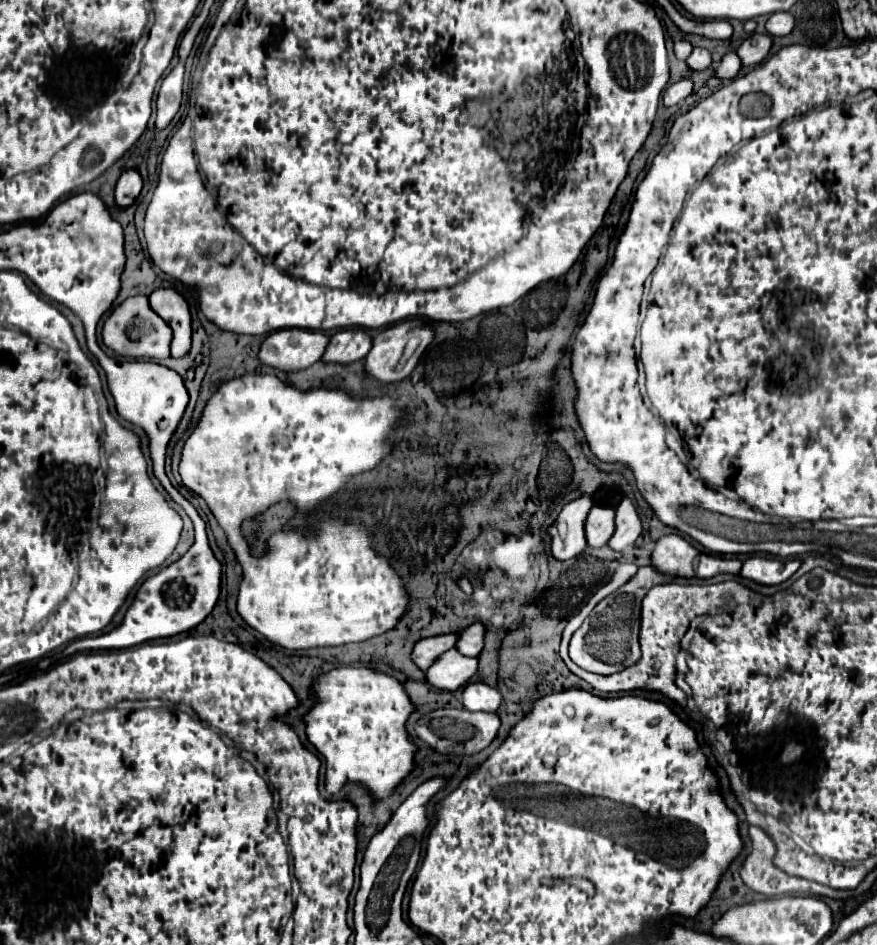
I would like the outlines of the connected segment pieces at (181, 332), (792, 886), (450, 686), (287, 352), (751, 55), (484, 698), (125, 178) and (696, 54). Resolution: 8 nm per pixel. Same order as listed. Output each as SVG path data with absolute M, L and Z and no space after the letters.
M156 289L150 297L150 307L170 325L174 337L170 345L172 357L182 357L190 349L190 309L186 299L174 289Z
M750 827L750 839L752 839L752 853L748 855L748 859L744 861L744 867L740 871L744 883L752 889L758 891L766 897L784 897L784 895L822 895L822 897L832 897L832 899L846 899L846 897L854 897L854 889L850 891L838 891L838 889L830 889L826 885L820 883L812 883L808 879L800 879L800 877L792 877L788 873L784 873L782 869L776 869L776 865L772 865L772 857L776 855L776 845L772 841L772 837L768 837L766 831L762 831L760 827Z
M450 649L444 653L444 657L438 657L432 667L424 671L426 681L444 691L456 691L468 683L468 679L476 673L478 659L460 655L456 649Z
M284 329L270 333L260 345L258 359L282 373L296 373L314 365L328 345L324 333Z
M752 33L748 39L742 41L742 45L738 47L738 57L742 61L744 67L750 65L758 65L766 59L768 51L772 47L772 37L770 35L760 35L760 33Z
M472 681L462 689L462 705L468 711L496 711L500 705L500 693L498 689Z
M124 171L122 177L116 183L116 191L114 191L114 201L118 209L126 209L130 207L138 193L142 189L142 177L138 171Z
M694 47L694 51L690 53L690 57L686 59L686 65L694 71L702 71L706 67L712 65L712 57L710 57L710 51L706 49L700 49L700 47Z

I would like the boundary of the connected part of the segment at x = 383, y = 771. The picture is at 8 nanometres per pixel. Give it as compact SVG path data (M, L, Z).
M346 665L320 675L312 689L318 703L306 717L306 735L308 741L326 757L326 789L330 793L338 793L346 781L360 781L372 791L374 797L386 797L408 777L416 753L416 747L408 741L404 729L408 713L414 711L404 687L394 677L378 673L374 668Z

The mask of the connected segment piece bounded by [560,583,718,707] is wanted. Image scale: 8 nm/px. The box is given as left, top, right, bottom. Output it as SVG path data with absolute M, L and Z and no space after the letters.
M656 585L648 591L648 597L642 601L642 627L640 627L640 647L642 647L642 657L628 669L622 669L620 673L612 675L596 675L580 669L570 657L568 657L568 637L566 631L562 635L562 645L560 645L560 657L568 665L568 669L590 683L598 693L618 693L618 691L632 691L632 689L648 689L648 691L660 691L668 699L674 699L682 707L688 705L688 695L676 685L676 655L680 653L680 639L686 635L690 629L690 621L696 615L706 615L710 609L714 609L714 599L718 595L718 587L714 585Z

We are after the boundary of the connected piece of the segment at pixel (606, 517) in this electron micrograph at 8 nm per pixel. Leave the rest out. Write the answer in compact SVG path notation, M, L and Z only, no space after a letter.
M592 507L586 523L586 543L588 547L602 547L614 533L614 509L610 507Z

